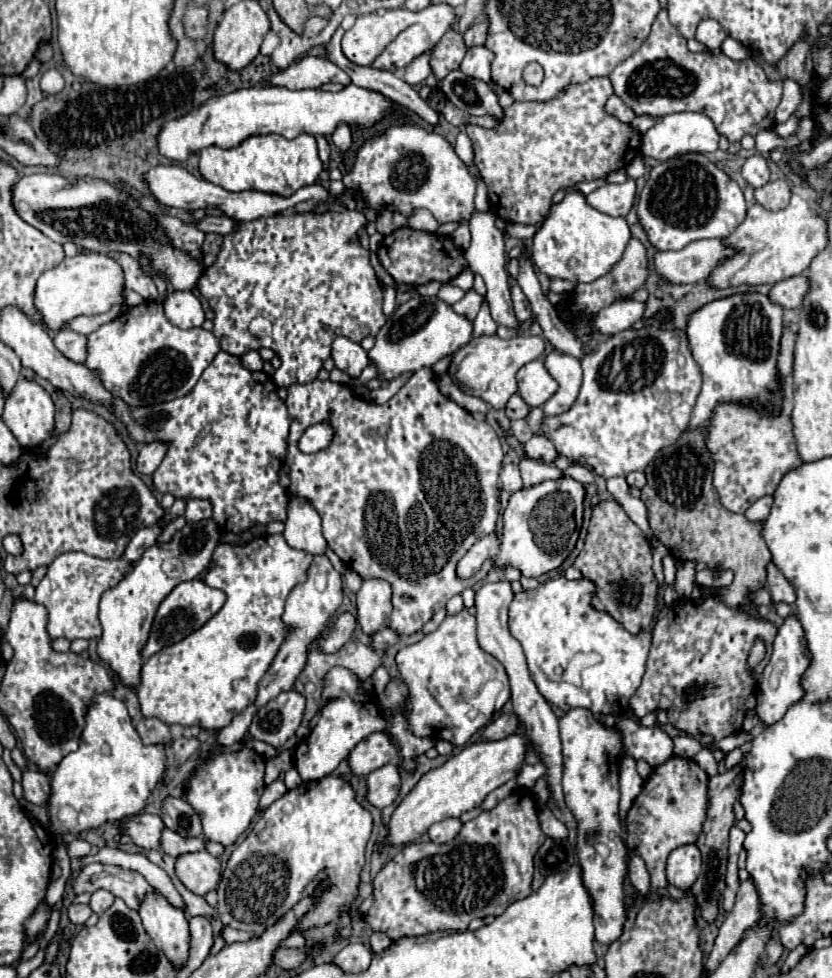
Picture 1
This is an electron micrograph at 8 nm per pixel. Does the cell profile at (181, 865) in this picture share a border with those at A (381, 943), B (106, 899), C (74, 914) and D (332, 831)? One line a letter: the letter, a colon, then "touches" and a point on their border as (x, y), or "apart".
A: apart
B: apart
C: apart
D: touches (218, 881)

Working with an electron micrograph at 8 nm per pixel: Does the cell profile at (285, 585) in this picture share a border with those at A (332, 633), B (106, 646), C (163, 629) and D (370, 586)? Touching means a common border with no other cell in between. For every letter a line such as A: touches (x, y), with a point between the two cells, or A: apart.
A: apart
B: touches (211, 559)
C: touches (203, 624)
D: apart

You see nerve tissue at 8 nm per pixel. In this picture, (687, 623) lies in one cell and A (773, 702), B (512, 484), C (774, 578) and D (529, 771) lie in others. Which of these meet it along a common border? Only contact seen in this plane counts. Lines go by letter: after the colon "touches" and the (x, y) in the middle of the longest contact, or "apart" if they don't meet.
A: touches (764, 668)
B: apart
C: apart
D: apart

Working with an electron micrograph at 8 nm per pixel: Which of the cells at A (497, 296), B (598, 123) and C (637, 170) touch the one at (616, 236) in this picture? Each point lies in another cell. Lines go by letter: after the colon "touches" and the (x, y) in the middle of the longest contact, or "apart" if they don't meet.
A: apart
B: touches (547, 214)
C: apart

